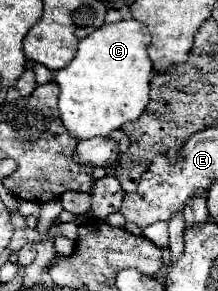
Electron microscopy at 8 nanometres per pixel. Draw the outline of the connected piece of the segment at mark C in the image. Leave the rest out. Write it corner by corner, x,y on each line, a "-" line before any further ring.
121,20
115,24
103,24
87,38
79,42
75,58
55,74
55,82
61,88
59,94
59,112
65,128
77,140
89,140
95,136
109,136
113,130
119,130
123,124
137,120
149,104
149,82
153,78
153,64
147,54
151,42
149,28
137,20

